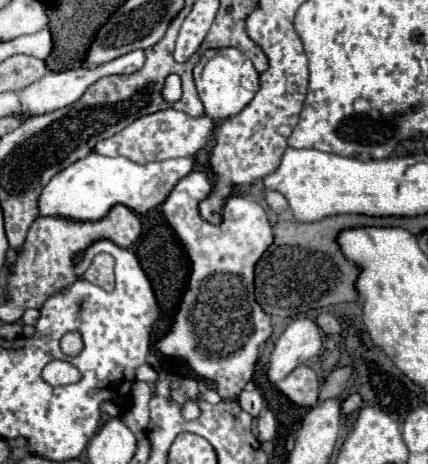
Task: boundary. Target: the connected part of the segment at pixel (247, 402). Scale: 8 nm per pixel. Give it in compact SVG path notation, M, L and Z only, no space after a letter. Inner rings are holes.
M255 389L255 391L243 391L243 393L239 395L239 405L241 405L241 409L247 411L249 415L257 417L257 415L261 413L261 409L263 409L263 395L261 395L257 389Z

